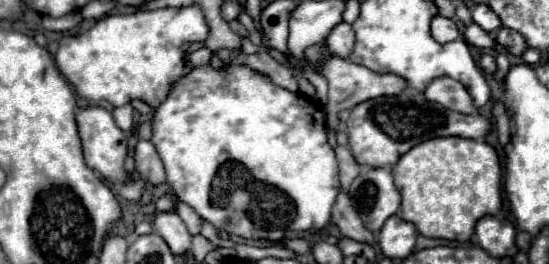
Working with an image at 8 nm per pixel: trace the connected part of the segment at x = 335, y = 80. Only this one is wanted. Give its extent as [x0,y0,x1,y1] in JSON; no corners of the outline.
[320,57,404,111]

